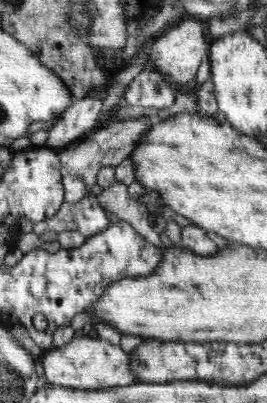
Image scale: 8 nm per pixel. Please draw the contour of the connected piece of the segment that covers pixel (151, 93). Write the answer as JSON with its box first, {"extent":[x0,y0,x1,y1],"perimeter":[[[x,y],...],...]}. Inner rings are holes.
{"extent":[124,70,176,112],"perimeter":[[[142,70],[138,76],[134,77],[127,86],[124,93],[124,100],[127,106],[132,106],[136,112],[136,106],[140,108],[168,108],[174,104],[176,88],[172,87],[167,80],[164,80],[157,72],[151,70]]]}

